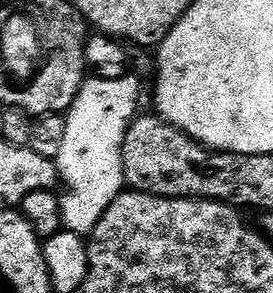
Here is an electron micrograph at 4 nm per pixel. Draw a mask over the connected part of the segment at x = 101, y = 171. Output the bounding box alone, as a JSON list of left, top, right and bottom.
[56,73,141,237]

